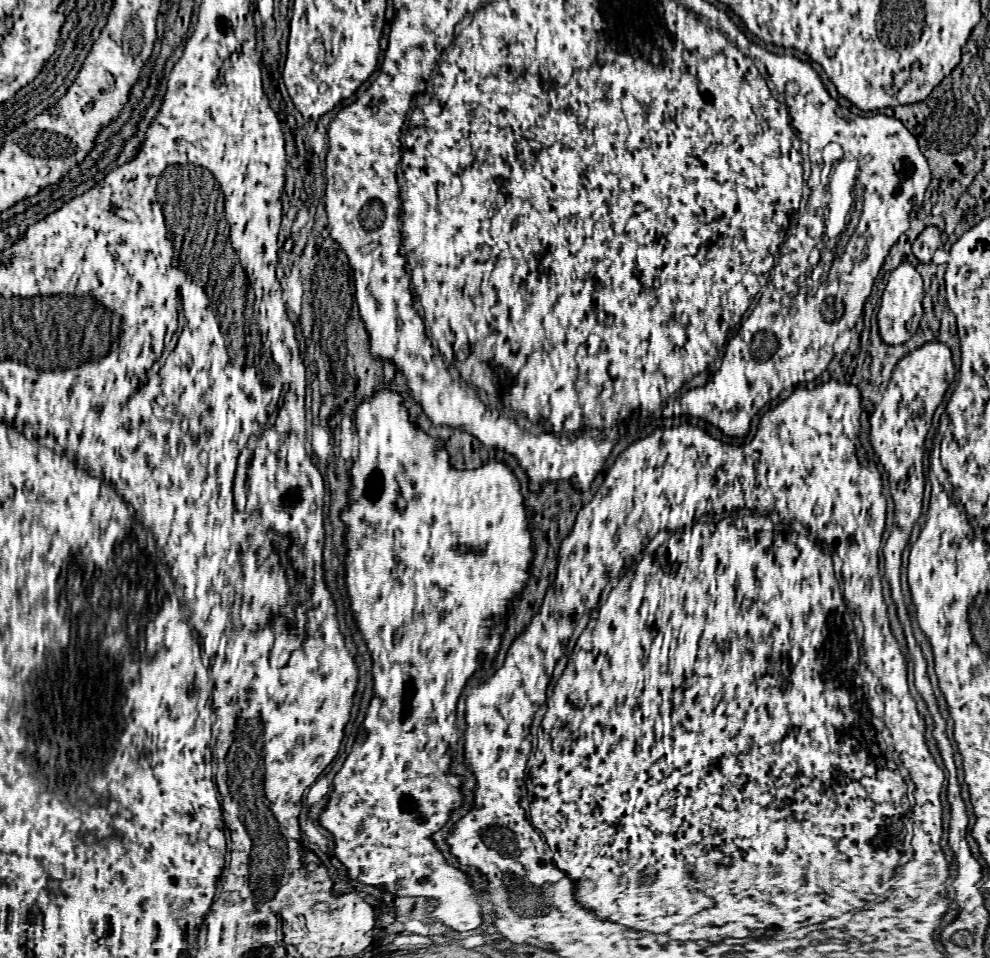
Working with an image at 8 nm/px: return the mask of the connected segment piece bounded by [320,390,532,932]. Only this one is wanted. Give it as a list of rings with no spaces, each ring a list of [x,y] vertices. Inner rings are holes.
[[[382,390],[380,394],[376,394],[370,400],[362,402],[356,408],[356,430],[358,430],[358,438],[360,438],[360,454],[354,460],[354,466],[350,470],[350,478],[352,478],[350,498],[352,498],[352,504],[342,514],[342,520],[348,526],[348,532],[346,532],[346,546],[348,546],[346,586],[348,586],[348,596],[352,600],[352,610],[354,610],[356,624],[358,624],[358,628],[360,628],[360,632],[362,632],[362,636],[368,644],[368,650],[372,654],[372,660],[374,660],[374,666],[372,666],[374,698],[368,706],[368,714],[366,714],[366,720],[364,720],[366,736],[364,736],[364,740],[354,744],[354,748],[352,748],[350,756],[346,758],[342,770],[336,774],[334,792],[330,794],[328,806],[320,816],[320,824],[334,836],[334,842],[336,842],[334,852],[336,852],[338,860],[348,868],[350,880],[376,886],[376,888],[392,892],[396,896],[428,896],[428,898],[434,898],[434,900],[438,900],[438,908],[434,910],[434,918],[438,918],[440,922],[444,922],[452,930],[468,932],[468,930],[474,930],[482,924],[480,904],[476,900],[474,890],[470,888],[470,884],[466,880],[466,874],[460,872],[458,868],[452,868],[452,866],[446,864],[444,856],[438,852],[438,848],[434,846],[430,836],[438,828],[444,826],[450,812],[454,808],[458,808],[460,802],[462,802],[462,794],[460,794],[462,778],[446,776],[446,768],[448,768],[446,750],[448,750],[448,744],[450,744],[448,736],[454,734],[454,740],[458,738],[458,730],[454,728],[456,700],[458,700],[466,680],[480,668],[478,654],[484,652],[488,658],[494,658],[498,648],[500,648],[500,632],[504,632],[504,624],[500,620],[496,628],[490,628],[492,626],[490,618],[500,618],[504,612],[508,612],[508,602],[512,600],[512,596],[516,596],[520,592],[520,588],[524,588],[524,580],[528,578],[528,560],[532,560],[532,540],[530,540],[530,532],[528,532],[528,514],[526,514],[526,508],[522,504],[522,494],[520,494],[518,480],[506,464],[492,460],[492,462],[484,464],[478,470],[464,470],[464,472],[452,470],[450,464],[448,464],[446,450],[440,448],[438,440],[426,436],[420,428],[416,428],[408,420],[408,412],[402,406],[400,394],[396,394],[396,392]]]

